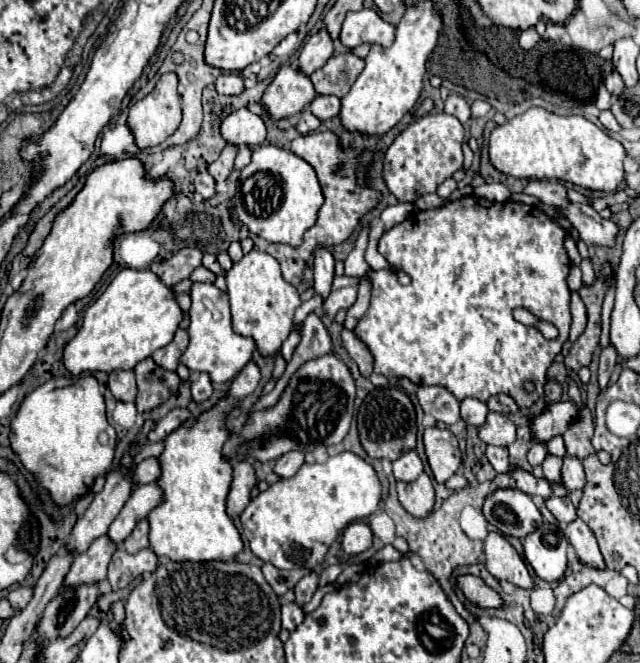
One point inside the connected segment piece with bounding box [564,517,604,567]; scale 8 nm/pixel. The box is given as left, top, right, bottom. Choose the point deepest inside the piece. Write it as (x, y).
(581, 538)

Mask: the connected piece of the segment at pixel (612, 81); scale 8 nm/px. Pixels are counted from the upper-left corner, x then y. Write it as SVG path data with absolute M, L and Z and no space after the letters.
M618 73L608 75L608 77L604 79L604 85L606 85L608 93L610 93L614 99L616 99L616 97L620 97L620 95L622 95L622 91L624 91L624 83L622 83L622 79L620 79L620 75L618 75Z

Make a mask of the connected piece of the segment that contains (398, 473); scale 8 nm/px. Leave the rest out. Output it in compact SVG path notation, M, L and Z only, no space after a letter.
M406 451L404 455L400 455L394 461L394 477L396 481L404 481L404 483L412 483L418 479L418 475L424 471L420 457L416 455L416 451Z

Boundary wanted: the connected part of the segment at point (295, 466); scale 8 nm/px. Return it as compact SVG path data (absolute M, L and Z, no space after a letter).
M290 451L276 461L274 471L278 477L292 477L302 467L302 463L304 463L304 453L302 451Z

